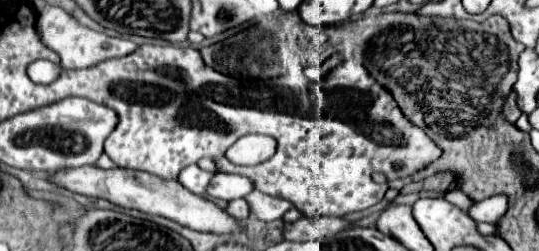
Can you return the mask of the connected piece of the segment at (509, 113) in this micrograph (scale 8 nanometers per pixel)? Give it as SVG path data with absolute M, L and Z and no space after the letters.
M512 91L506 97L505 105L503 105L503 109L501 109L503 117L505 117L507 121L511 121L511 123L515 123L515 121L519 119L519 115L521 115L521 111L517 109L516 97L517 97L516 93Z

